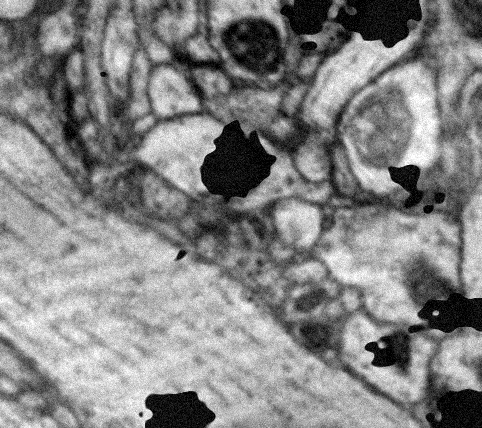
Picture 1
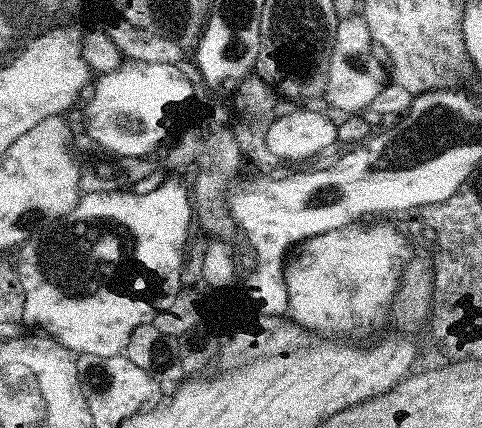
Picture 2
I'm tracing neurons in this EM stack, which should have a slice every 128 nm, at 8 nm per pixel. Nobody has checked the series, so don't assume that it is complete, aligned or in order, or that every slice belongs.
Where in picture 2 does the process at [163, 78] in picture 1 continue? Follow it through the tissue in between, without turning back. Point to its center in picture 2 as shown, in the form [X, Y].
[355, 78]

